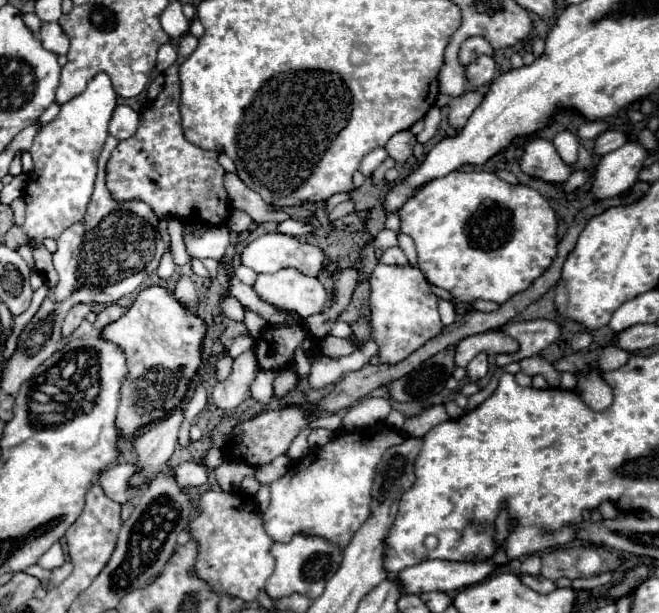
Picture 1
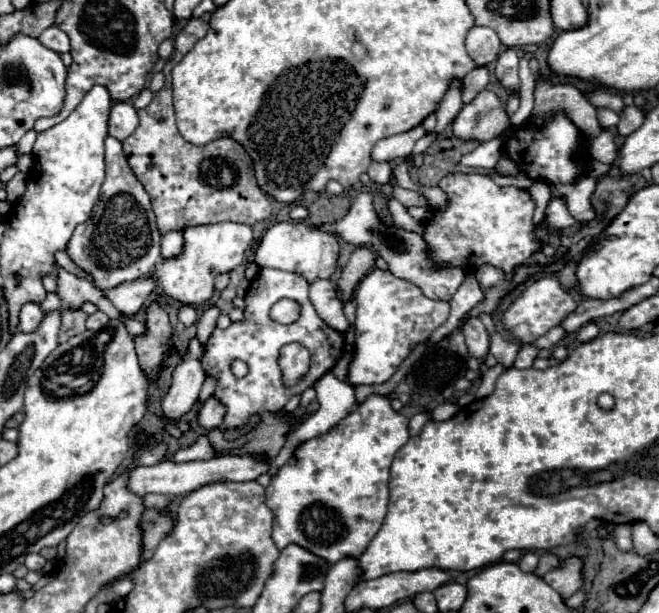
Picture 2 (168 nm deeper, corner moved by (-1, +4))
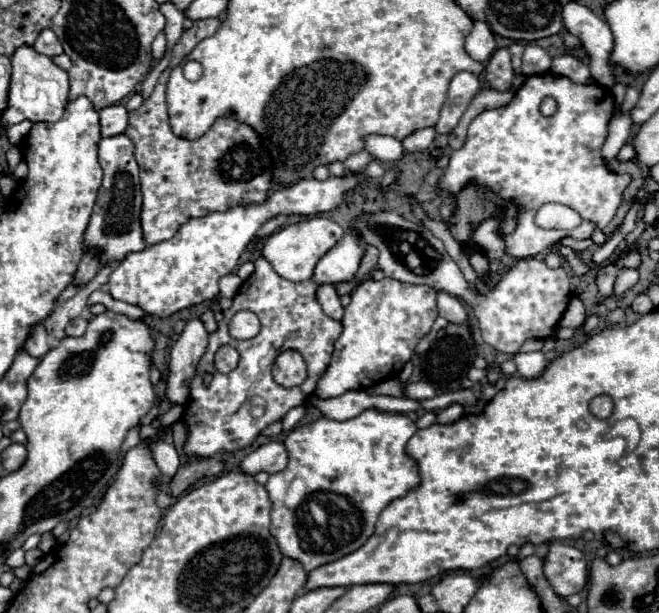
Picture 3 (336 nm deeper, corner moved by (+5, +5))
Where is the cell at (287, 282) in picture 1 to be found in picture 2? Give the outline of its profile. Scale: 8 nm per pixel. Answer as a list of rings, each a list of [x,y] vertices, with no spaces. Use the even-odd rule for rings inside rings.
[[[318,279],[314,283],[310,283],[310,301],[316,309],[316,313],[320,315],[320,319],[324,319],[330,327],[334,327],[336,331],[346,331],[348,329],[348,321],[342,313],[342,303],[336,297],[336,291],[332,287],[330,281]]]

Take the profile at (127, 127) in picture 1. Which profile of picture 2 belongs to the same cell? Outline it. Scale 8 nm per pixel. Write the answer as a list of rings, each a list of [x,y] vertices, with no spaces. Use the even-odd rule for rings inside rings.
[[[118,101],[114,103],[110,111],[110,121],[108,121],[108,133],[116,139],[126,139],[134,129],[138,127],[138,115],[136,109],[130,101]]]

